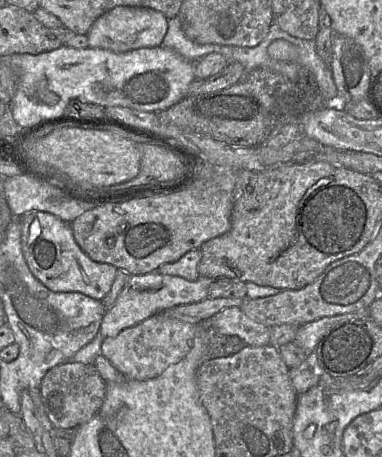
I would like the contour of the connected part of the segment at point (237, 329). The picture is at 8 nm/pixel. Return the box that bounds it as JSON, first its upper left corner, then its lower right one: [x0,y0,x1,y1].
[209,307,272,347]

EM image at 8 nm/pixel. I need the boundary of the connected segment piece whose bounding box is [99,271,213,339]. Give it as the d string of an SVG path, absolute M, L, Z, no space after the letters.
M158 271L143 275L131 275L114 305L105 312L99 334L104 339L115 337L122 330L135 326L168 308L200 302L209 297L212 281L213 279L202 276L196 281L188 281L180 276L163 275Z

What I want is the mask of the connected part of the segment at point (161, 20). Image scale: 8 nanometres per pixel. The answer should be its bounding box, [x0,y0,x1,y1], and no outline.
[87,6,168,52]

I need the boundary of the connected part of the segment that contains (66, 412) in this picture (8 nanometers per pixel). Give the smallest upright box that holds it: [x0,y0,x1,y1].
[40,362,106,428]

